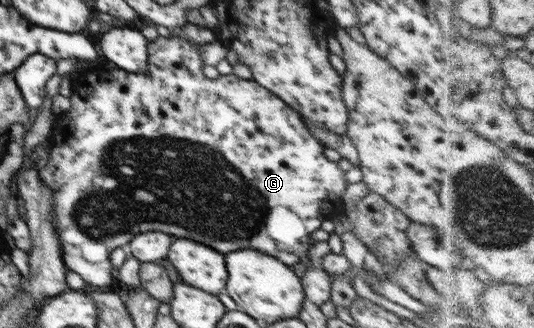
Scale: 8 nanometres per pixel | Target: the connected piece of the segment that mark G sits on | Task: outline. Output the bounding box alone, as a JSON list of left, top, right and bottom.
[39,36,348,287]

